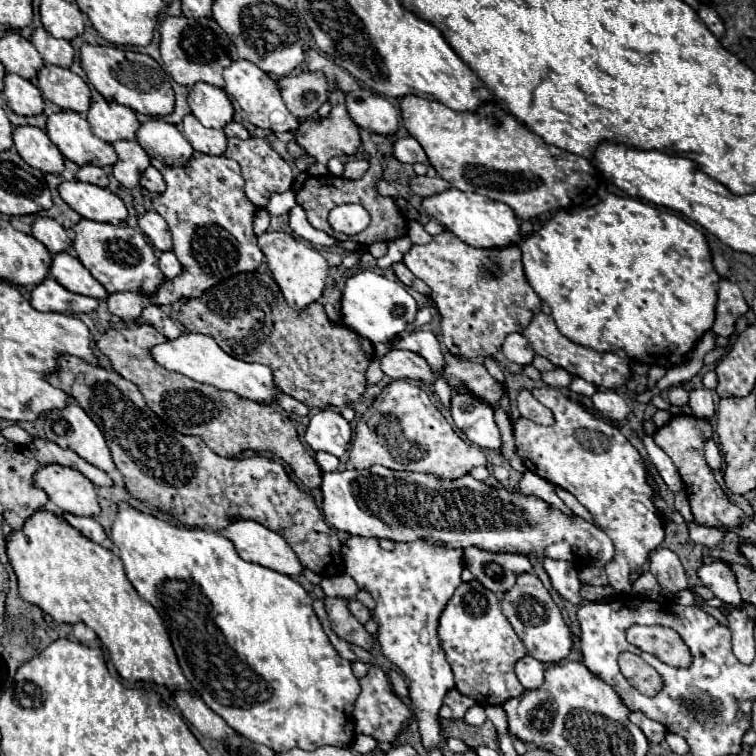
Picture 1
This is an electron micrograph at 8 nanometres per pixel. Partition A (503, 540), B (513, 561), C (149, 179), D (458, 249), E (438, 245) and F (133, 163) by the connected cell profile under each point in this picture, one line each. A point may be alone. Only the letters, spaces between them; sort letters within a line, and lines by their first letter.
A
B
C
D E
F

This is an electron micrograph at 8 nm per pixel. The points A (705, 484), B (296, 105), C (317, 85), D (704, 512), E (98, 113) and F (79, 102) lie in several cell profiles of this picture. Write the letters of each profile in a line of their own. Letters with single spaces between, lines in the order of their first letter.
A D
B C
E
F

